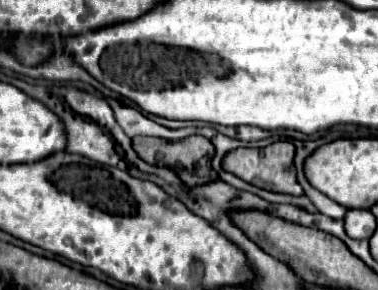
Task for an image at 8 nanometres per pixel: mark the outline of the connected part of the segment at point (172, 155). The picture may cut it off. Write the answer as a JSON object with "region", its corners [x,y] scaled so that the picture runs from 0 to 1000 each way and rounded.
{"region":[[[357,469],[352,476],[352,510],[357,524],[394,566],[426,566],[442,579],[463,579],[479,621],[489,634],[542,634],[542,621],[569,621],[579,614],[574,593],[558,579],[558,545],[563,545],[563,497],[537,476],[537,469],[495,469],[484,483],[437,483],[437,476],[399,476],[399,469]]]}

